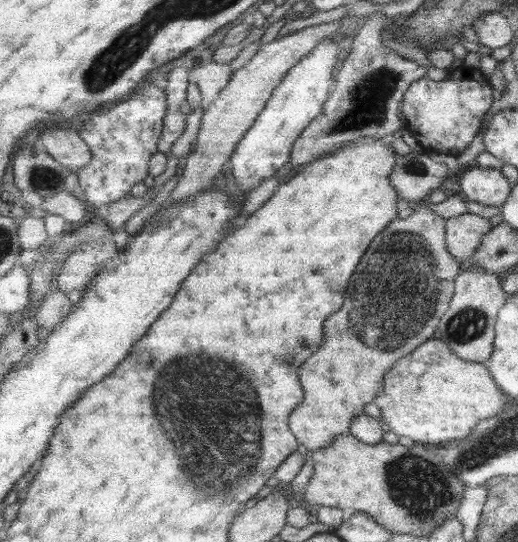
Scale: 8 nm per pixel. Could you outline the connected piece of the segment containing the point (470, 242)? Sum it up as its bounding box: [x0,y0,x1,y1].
[445,213,490,260]

